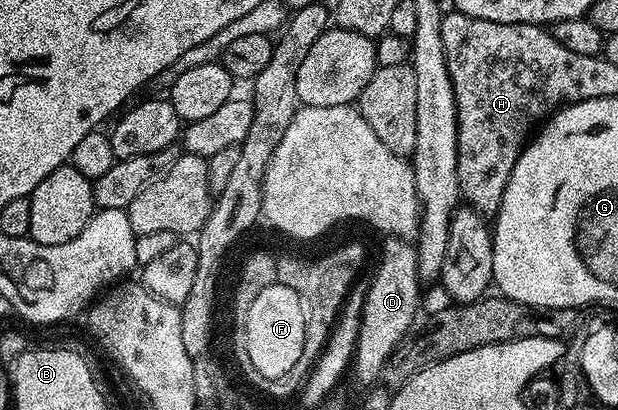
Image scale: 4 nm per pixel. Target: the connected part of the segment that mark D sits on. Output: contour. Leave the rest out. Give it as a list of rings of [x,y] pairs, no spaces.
[[[394,236],[385,241],[383,259],[380,260],[375,275],[369,278],[363,313],[359,317],[359,335],[354,343],[353,370],[355,368],[355,378],[363,388],[382,379],[389,356],[403,345],[412,333],[411,325],[414,324],[415,317],[421,314],[421,277],[416,247],[410,241]]]

